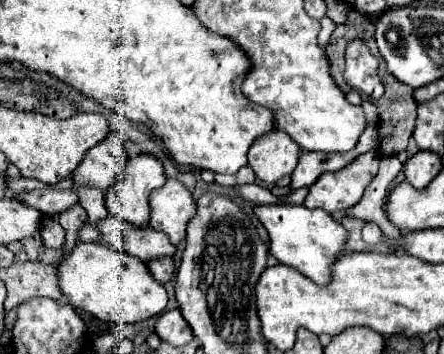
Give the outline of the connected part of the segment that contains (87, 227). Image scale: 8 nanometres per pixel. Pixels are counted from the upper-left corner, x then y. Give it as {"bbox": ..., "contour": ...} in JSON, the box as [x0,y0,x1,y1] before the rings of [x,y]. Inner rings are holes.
{"bbox":[79,223,101,243],"contour":[[[85,223],[83,229],[81,229],[81,233],[79,233],[79,239],[81,239],[83,243],[85,243],[85,241],[101,241],[101,233],[97,231],[95,225]]]}

